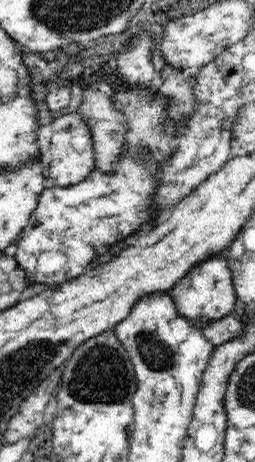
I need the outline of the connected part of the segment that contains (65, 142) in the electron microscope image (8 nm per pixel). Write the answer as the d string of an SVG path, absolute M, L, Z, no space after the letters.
M76 112L64 114L58 118L54 118L51 122L53 132L50 144L50 167L48 167L48 179L50 179L50 187L58 187L66 189L77 183L82 182L96 167L96 157L93 152L93 141L90 130L86 124L80 120L80 116Z

